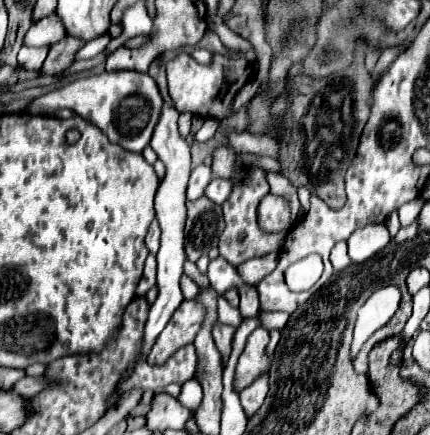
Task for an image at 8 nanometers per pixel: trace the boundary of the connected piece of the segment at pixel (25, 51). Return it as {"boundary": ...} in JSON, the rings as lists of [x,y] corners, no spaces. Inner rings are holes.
{"boundary":[[[23,46],[17,55],[18,65],[31,71],[39,71],[47,58],[49,48],[27,48]],[[33,52],[33,54],[29,54]],[[23,54],[23,56],[21,56]],[[29,56],[29,58],[27,58]]]}

